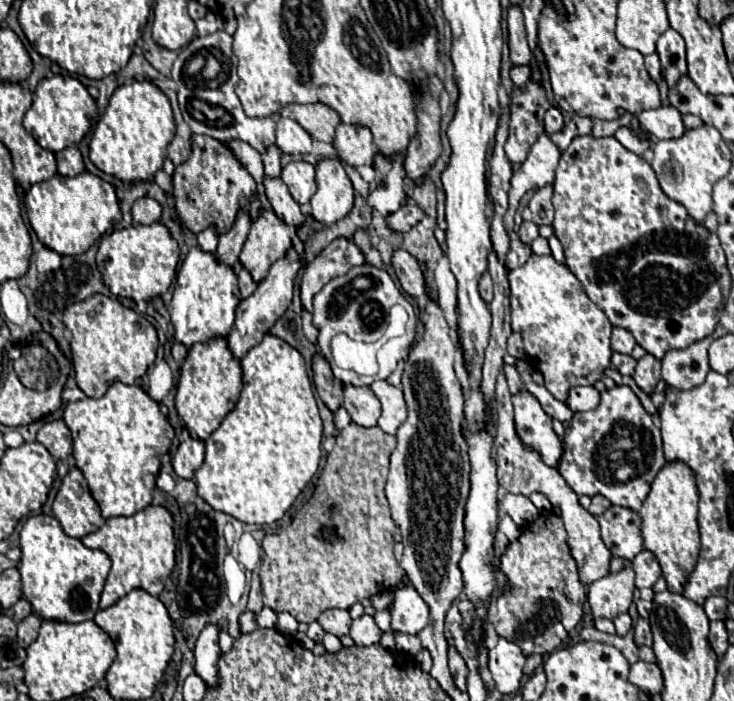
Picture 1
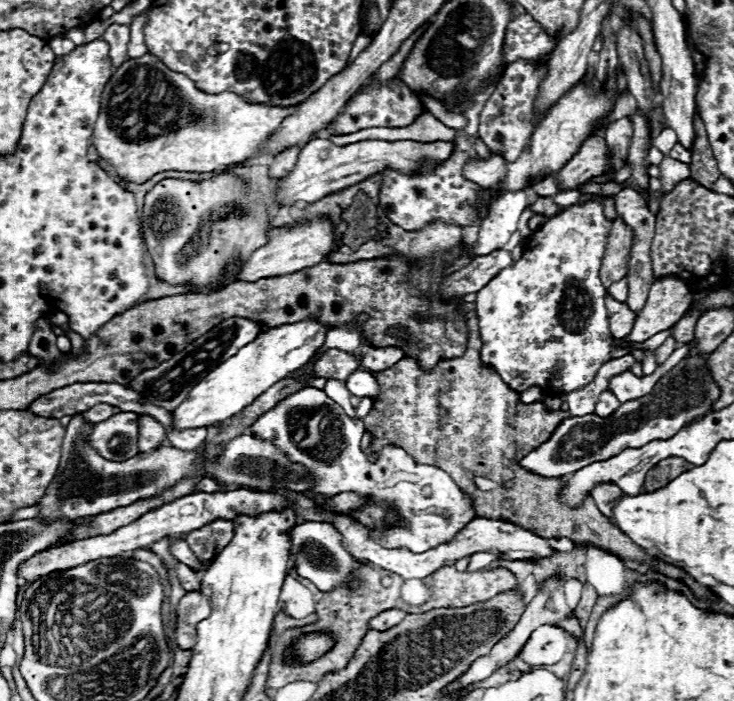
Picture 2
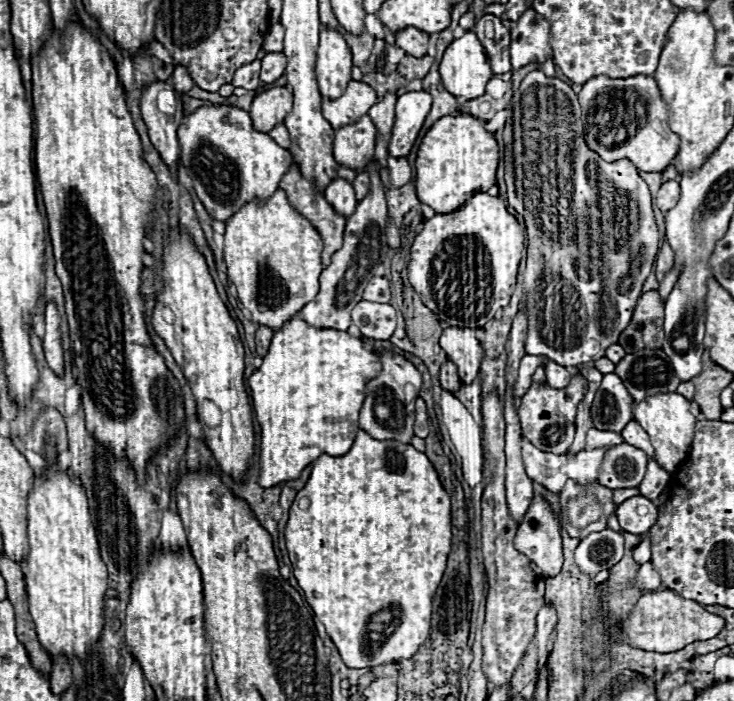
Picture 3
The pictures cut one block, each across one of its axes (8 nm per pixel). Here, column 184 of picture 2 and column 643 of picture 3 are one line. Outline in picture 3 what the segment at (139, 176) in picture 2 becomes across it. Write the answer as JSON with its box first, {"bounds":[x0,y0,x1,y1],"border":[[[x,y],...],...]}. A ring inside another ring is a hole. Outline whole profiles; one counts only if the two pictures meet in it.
{"bounds":[578,76,678,172],"border":[[[632,76],[632,78],[592,78],[582,86],[578,94],[582,104],[582,114],[586,120],[586,144],[594,150],[602,160],[614,162],[620,158],[628,158],[640,172],[662,172],[678,152],[678,136],[668,128],[668,106],[660,98],[660,90],[656,80],[650,76]]]}

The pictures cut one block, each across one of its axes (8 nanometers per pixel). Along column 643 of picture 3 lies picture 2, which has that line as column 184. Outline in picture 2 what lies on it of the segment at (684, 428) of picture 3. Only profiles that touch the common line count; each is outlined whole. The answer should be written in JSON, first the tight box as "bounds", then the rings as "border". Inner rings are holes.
{"bounds":[174,320,328,428],"border":[[[316,320],[282,324],[260,334],[254,342],[242,346],[238,354],[222,362],[208,376],[204,376],[190,392],[190,396],[174,410],[174,424],[178,428],[202,428],[214,422],[228,420],[250,406],[262,392],[286,378],[290,372],[302,368],[322,346],[328,326]]]}

